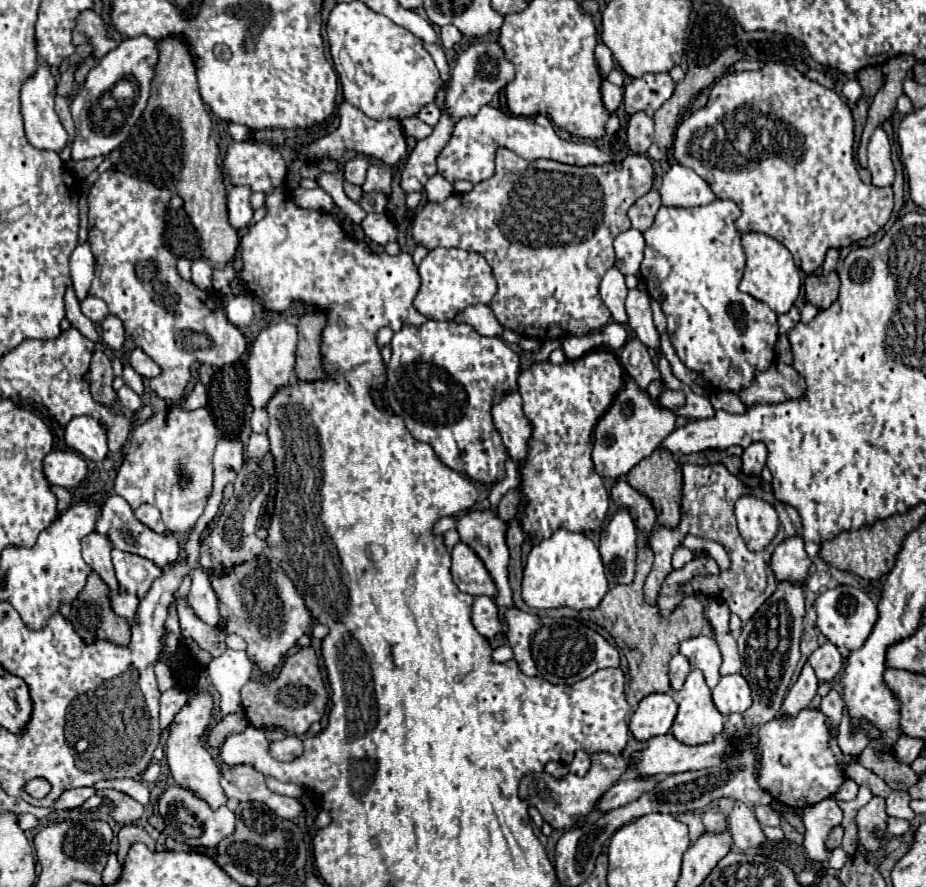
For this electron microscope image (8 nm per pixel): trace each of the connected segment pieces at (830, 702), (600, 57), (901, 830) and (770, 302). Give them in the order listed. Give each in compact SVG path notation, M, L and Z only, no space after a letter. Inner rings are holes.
M831 688L831 692L823 698L823 702L821 702L821 712L827 716L827 722L831 724L831 728L833 730L837 730L837 726L839 726L839 720L841 720L841 712L843 712L843 696L837 692L837 690L833 690Z
M599 44L599 46L595 48L595 60L597 60L597 66L599 66L601 78L607 78L607 74L613 70L615 62L613 62L611 50L609 50L605 44Z
M889 818L885 836L901 836L909 830L909 822L907 820L899 820L899 818Z
M759 232L743 234L743 250L747 256L747 270L739 284L739 290L765 302L775 314L785 314L793 306L801 290L799 268L793 264L791 252L775 238Z

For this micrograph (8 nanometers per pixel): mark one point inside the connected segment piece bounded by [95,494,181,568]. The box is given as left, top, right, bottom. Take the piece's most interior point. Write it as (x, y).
(116, 520)

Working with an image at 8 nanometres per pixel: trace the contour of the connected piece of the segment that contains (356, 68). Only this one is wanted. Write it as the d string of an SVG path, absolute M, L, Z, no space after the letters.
M339 2L331 10L327 40L345 100L361 108L369 118L403 120L435 100L441 78L421 40L363 2Z

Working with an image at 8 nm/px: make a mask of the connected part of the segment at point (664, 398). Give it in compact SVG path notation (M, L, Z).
M665 390L659 396L659 401L663 406L669 409L683 406L685 403L685 394L681 391Z

